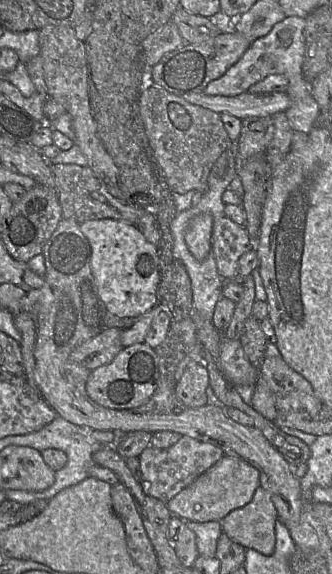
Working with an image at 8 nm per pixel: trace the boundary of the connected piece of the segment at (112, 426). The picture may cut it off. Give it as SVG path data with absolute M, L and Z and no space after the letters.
M62 218L56 230L45 243L45 280L43 301L36 315L34 346L34 379L44 400L58 416L79 427L126 434L134 431L173 431L221 448L225 456L241 459L259 471L260 486L269 496L278 513L278 521L288 529L296 526L303 509L303 491L300 480L294 477L290 465L254 426L239 424L230 419L218 402L209 402L200 408L183 404L175 393L175 372L179 363L197 343L196 325L191 317L172 321L164 341L154 350L158 356L158 386L143 405L130 409L110 409L94 402L86 393L86 382L91 373L86 367L70 359L71 352L98 335L110 316L93 277L89 242L73 219Z

